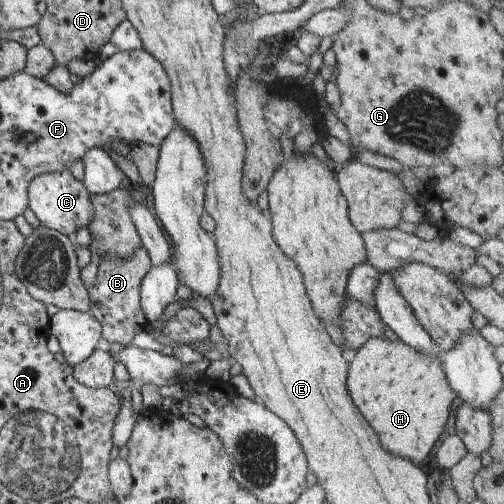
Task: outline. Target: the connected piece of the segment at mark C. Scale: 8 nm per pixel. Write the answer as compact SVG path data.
M70 170L54 171L38 175L30 181L28 192L29 208L44 227L54 229L63 235L76 234L82 227L88 227L94 211L90 194L82 181L74 178Z

